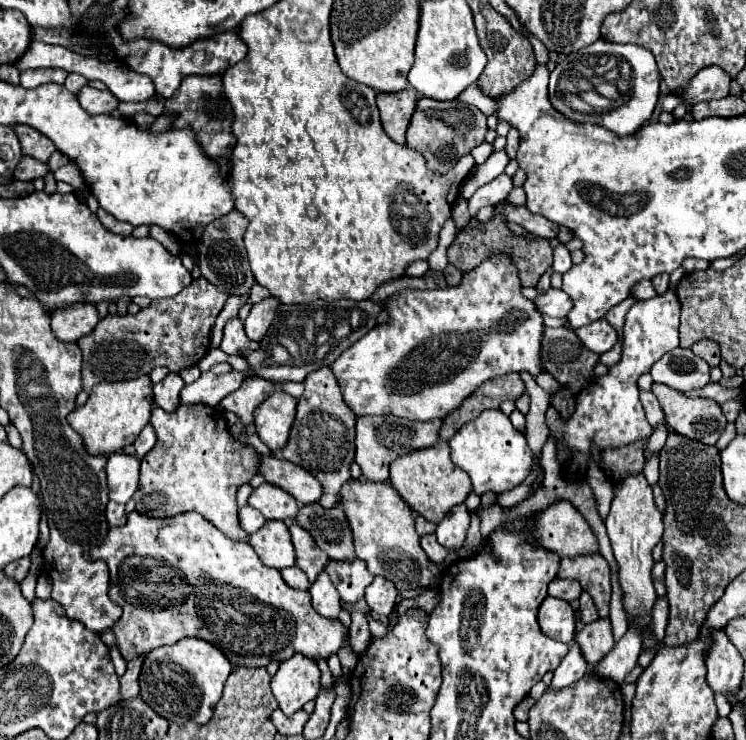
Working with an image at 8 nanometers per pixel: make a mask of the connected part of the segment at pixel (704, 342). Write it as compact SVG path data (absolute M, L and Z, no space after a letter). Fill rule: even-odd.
M700 339L690 349L692 349L694 355L702 357L710 367L716 367L720 363L720 347L712 339Z

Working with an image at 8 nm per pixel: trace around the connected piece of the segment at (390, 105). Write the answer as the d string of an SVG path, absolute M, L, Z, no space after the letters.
M412 87L404 91L396 91L396 93L376 95L376 103L380 109L380 121L382 121L384 133L390 139L404 143L404 133L410 123L410 115L414 113L416 99L418 99L418 93Z

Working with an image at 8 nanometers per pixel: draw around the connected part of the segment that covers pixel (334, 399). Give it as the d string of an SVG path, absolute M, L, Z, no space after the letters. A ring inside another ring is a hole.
M330 367L312 371L304 379L304 395L298 399L296 421L290 431L288 445L282 449L282 457L310 471L322 485L322 507L336 505L340 487L350 479L350 463L354 461L354 423L356 415L346 407L338 381Z

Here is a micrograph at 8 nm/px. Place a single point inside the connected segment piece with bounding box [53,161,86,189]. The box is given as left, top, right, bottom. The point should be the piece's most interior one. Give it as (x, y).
(70, 174)

